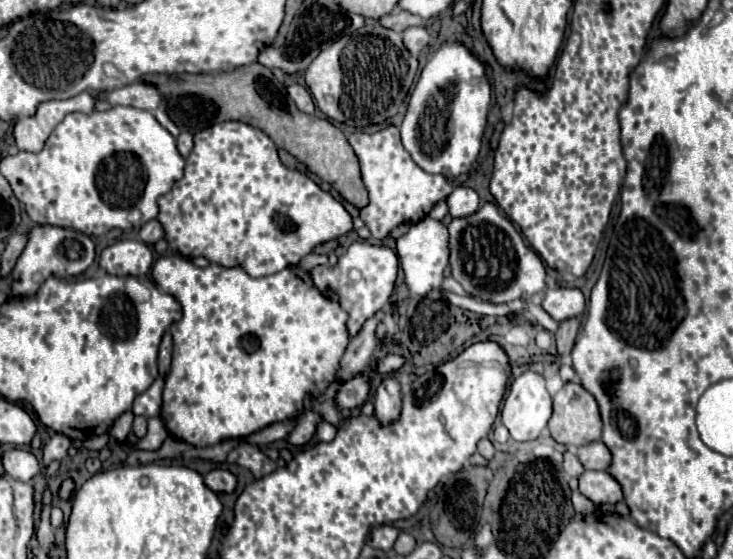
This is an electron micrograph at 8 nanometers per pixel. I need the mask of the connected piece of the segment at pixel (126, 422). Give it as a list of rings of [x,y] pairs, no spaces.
[[[126,411],[126,413],[122,413],[114,423],[112,423],[112,427],[110,427],[110,437],[116,441],[116,443],[124,443],[126,439],[128,439],[128,433],[130,433],[130,429],[132,429],[132,419],[134,419],[134,415],[130,413],[130,411]]]

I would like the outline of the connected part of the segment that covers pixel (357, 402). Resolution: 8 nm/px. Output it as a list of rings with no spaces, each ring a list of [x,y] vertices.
[[[358,373],[354,379],[342,381],[342,407],[338,409],[344,411],[364,405],[368,391],[370,391],[370,379],[364,373]]]

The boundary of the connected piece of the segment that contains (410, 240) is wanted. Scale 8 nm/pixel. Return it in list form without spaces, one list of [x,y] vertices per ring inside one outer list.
[[[426,217],[414,225],[410,225],[410,231],[402,235],[396,241],[396,251],[400,259],[400,267],[404,271],[406,287],[416,291],[430,291],[438,289],[444,279],[444,267],[448,265],[448,231],[440,221],[434,221],[432,217]]]

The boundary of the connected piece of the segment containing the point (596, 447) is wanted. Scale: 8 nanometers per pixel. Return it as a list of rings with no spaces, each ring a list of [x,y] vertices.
[[[596,441],[596,443],[590,443],[590,445],[584,445],[584,447],[578,447],[578,459],[582,461],[584,469],[596,469],[596,471],[606,471],[610,461],[612,461],[612,455],[608,451],[608,447],[602,443],[602,441]]]

